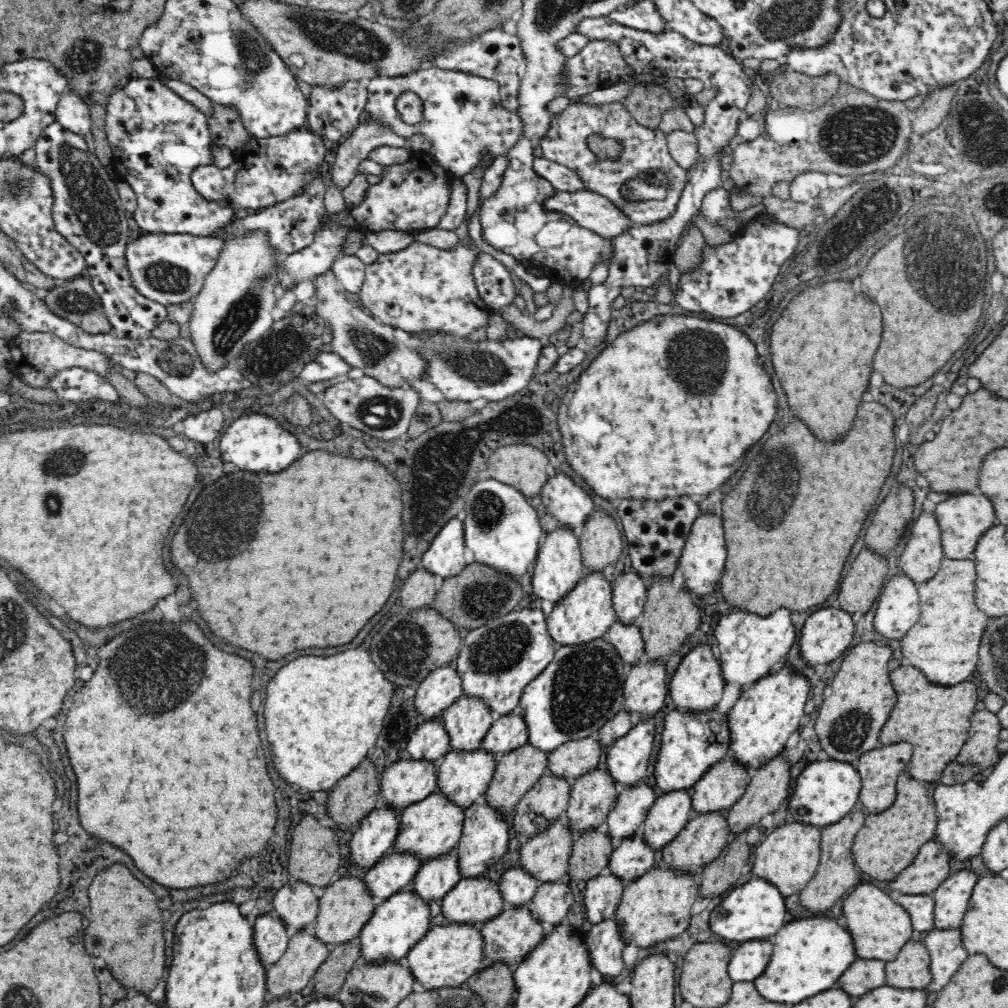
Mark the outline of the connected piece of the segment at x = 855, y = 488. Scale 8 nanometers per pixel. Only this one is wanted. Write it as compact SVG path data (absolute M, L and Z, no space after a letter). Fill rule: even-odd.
M862 402L854 426L842 442L818 442L800 420L794 420L780 434L768 434L760 446L748 450L744 470L728 482L728 496L722 502L728 558L720 586L731 610L742 608L752 614L772 614L786 604L792 612L804 612L814 604L822 604L838 590L846 558L862 532L864 520L876 504L882 480L890 474L894 446L888 444L894 444L894 434L890 430L894 426L894 418L886 406ZM870 460L874 462L876 472L870 470Z

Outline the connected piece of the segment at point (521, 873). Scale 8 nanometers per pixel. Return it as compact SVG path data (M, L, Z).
M521 864L508 869L500 877L499 889L506 906L524 906L531 901L540 882L532 878Z

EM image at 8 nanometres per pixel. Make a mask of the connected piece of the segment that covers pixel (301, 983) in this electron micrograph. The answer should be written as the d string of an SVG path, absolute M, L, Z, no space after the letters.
M315 923L304 926L300 932L289 937L286 952L280 957L276 964L269 965L266 971L266 982L270 999L286 999L298 995L308 986L310 978L315 976L316 970L328 958L331 948L314 935Z

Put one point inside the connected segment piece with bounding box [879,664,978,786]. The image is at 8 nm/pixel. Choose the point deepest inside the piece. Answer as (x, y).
(935, 719)

